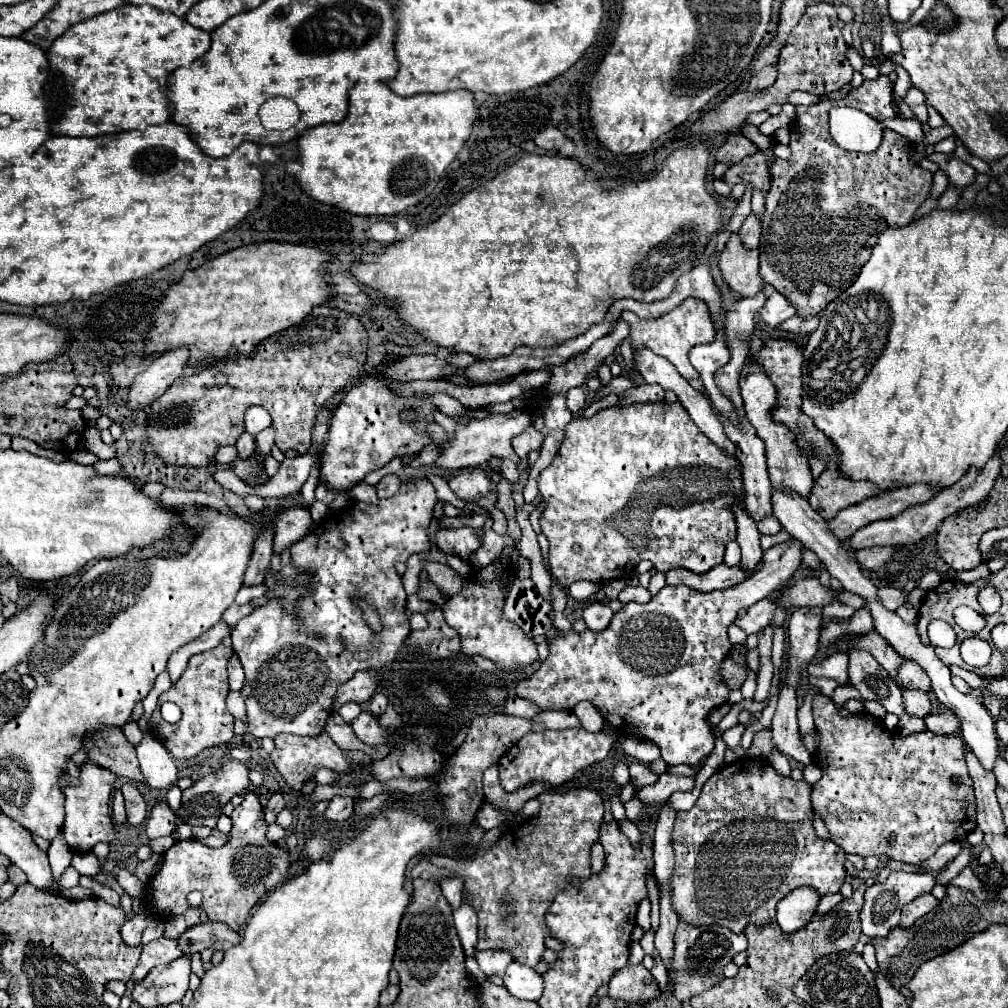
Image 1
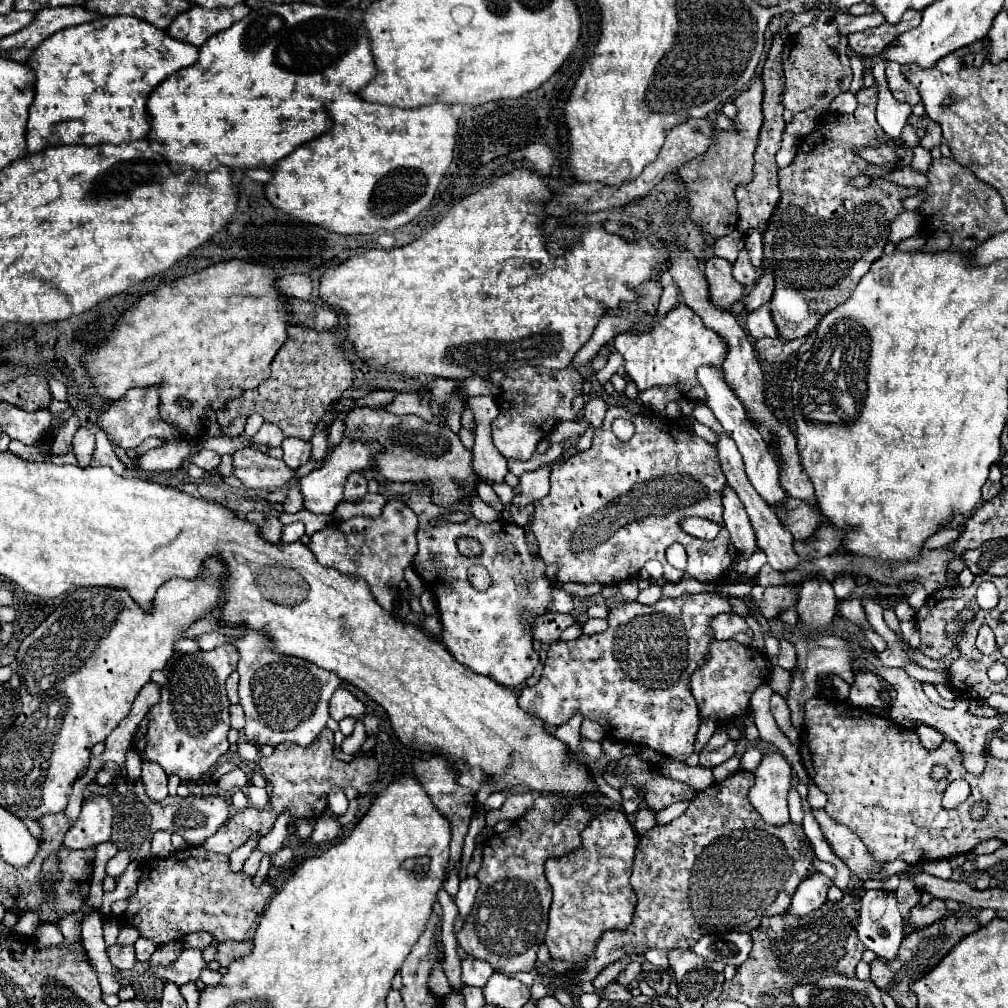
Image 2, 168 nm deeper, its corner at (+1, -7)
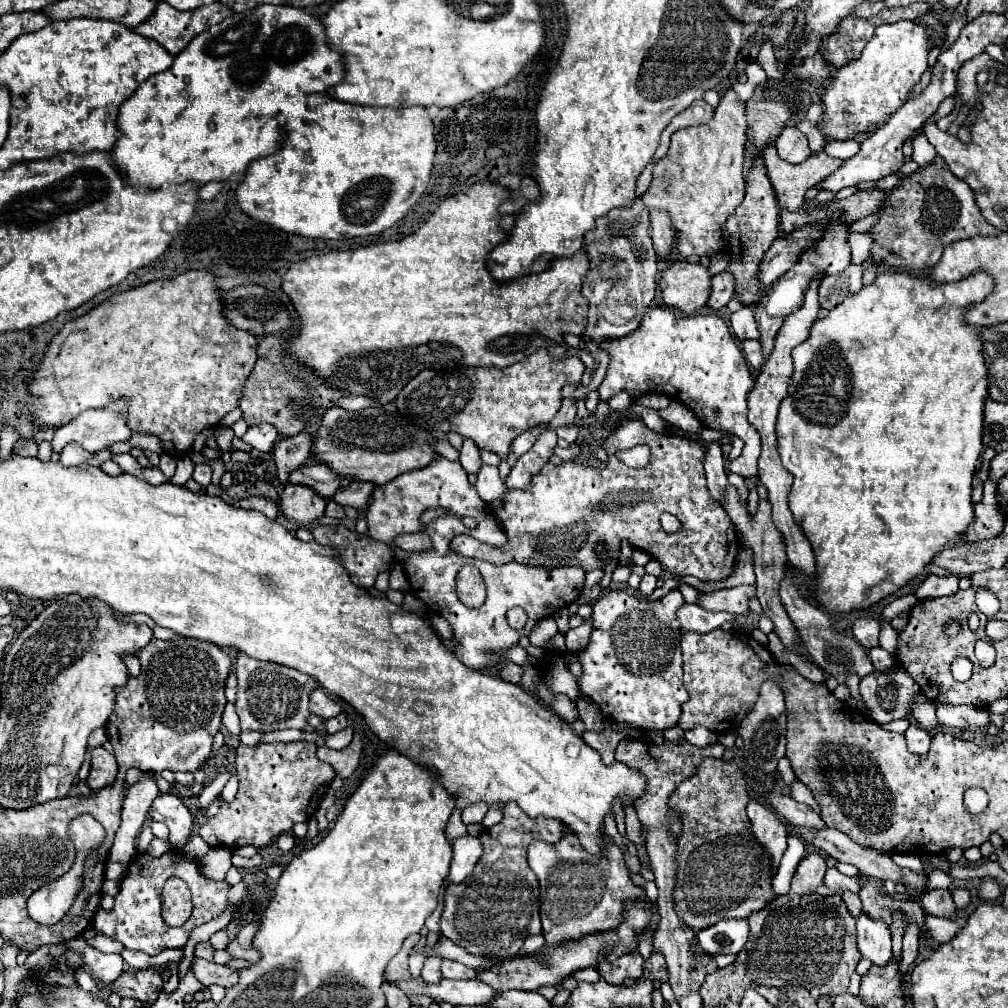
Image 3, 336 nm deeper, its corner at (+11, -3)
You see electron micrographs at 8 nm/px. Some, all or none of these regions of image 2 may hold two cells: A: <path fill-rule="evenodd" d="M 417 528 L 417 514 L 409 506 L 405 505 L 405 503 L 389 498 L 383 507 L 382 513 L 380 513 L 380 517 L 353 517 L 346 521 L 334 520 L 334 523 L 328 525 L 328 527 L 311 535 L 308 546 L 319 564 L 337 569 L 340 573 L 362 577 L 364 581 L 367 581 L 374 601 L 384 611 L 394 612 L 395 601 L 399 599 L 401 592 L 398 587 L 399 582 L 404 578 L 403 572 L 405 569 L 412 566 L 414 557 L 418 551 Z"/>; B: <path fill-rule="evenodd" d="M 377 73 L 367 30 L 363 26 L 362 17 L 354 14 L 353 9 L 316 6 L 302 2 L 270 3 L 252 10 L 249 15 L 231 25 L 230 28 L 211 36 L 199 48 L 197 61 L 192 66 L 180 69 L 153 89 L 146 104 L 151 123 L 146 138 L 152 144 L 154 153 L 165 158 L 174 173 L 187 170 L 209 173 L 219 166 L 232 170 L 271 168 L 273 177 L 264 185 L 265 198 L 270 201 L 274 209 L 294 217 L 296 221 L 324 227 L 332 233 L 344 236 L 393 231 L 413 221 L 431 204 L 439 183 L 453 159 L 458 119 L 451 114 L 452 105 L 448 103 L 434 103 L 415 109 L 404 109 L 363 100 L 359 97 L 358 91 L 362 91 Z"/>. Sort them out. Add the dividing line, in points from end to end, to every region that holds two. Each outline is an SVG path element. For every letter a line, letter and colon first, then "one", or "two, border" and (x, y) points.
A: one
B: two, border (357, 92), (340, 87), (324, 103), (330, 120), (327, 130), (298, 145), (271, 168)

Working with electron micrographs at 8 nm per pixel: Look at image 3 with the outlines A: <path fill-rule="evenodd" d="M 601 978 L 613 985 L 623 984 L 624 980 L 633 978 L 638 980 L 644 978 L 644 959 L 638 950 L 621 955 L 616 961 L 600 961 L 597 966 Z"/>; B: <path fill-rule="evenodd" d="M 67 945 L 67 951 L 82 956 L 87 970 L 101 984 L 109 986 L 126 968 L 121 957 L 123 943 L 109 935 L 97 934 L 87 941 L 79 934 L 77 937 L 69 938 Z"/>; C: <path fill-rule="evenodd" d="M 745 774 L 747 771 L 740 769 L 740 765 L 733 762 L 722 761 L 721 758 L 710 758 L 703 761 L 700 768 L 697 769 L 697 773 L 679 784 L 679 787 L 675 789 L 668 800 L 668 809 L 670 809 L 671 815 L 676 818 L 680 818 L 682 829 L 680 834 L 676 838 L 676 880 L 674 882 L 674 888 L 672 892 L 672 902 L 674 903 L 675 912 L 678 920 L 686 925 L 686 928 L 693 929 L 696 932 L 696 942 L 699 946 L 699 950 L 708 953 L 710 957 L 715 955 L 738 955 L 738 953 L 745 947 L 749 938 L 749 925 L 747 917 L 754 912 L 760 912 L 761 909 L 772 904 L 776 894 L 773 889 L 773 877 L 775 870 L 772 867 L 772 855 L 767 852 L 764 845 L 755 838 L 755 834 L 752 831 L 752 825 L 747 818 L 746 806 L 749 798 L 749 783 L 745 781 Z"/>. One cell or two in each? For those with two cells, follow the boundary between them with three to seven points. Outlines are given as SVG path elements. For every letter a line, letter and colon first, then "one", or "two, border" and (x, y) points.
A: one
B: two, border (87, 942), (98, 950), (120, 954)
C: two, border (746, 918), (722, 919), (696, 932)

